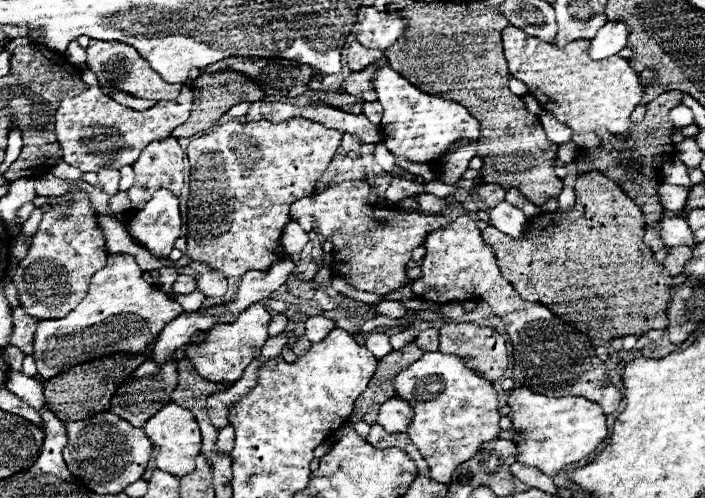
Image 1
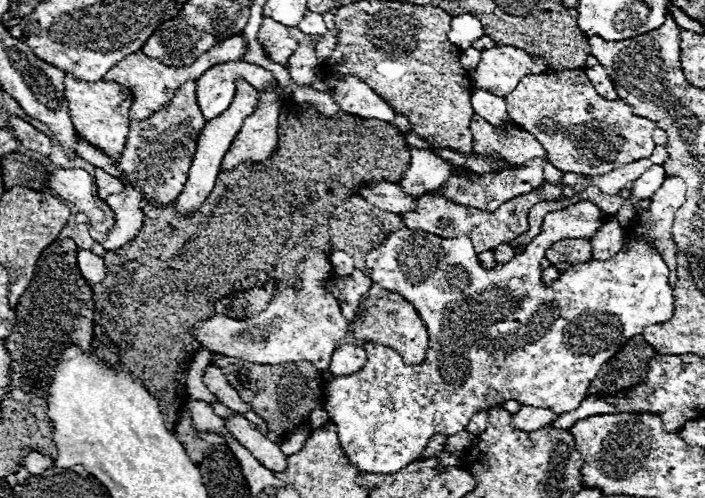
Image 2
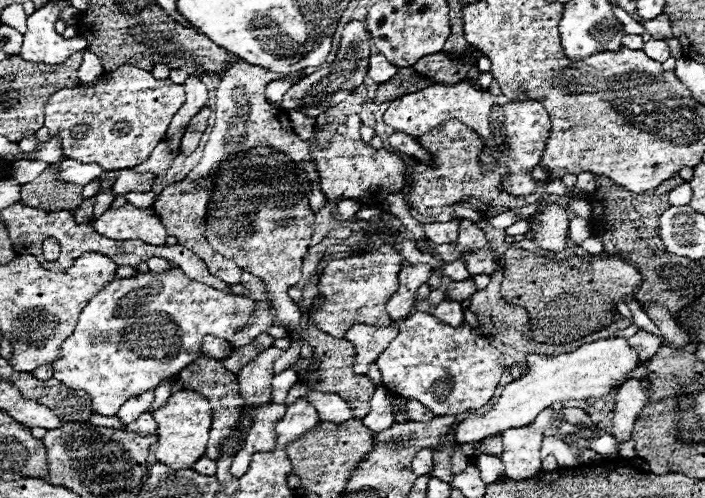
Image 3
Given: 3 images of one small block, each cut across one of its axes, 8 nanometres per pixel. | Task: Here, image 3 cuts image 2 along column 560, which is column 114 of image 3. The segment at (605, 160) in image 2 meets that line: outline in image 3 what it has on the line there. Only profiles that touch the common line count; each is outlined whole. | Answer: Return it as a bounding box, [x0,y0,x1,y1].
[44,64,186,172]

